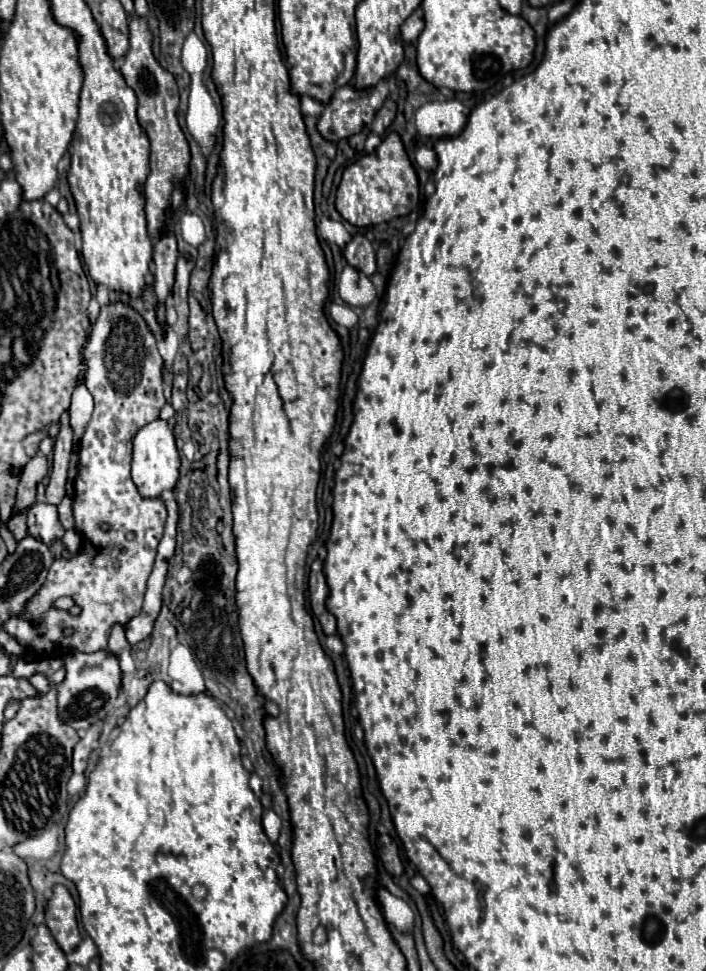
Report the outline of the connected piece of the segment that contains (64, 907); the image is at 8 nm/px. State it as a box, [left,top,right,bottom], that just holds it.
[47,886,81,954]

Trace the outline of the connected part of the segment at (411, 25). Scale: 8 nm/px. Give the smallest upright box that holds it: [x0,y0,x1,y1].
[401,8,425,42]

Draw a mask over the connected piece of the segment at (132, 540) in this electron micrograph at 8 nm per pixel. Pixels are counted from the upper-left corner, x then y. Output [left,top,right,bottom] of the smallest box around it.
[3,302,167,658]

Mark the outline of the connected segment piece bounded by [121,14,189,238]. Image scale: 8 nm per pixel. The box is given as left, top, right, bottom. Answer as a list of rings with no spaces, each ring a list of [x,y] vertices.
[[[131,14],[129,18],[129,52],[125,54],[125,62],[121,66],[121,74],[137,94],[137,118],[141,128],[145,130],[149,144],[151,144],[151,162],[149,162],[149,178],[145,182],[145,196],[147,196],[147,228],[149,234],[155,238],[155,230],[163,226],[163,206],[171,206],[171,192],[173,192],[173,178],[177,178],[181,184],[187,176],[189,168],[189,146],[187,140],[179,128],[175,110],[179,106],[179,92],[173,74],[161,68],[161,64],[153,56],[153,36],[149,30],[149,24],[145,18]]]

